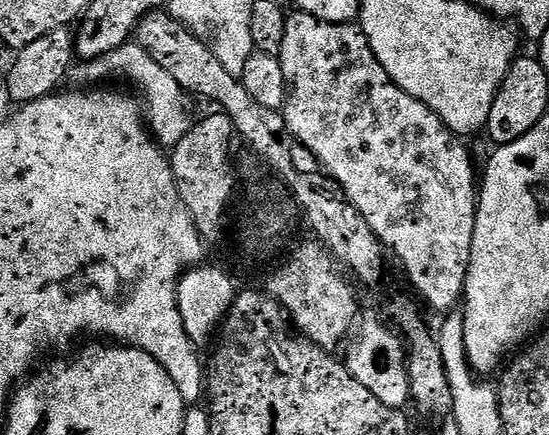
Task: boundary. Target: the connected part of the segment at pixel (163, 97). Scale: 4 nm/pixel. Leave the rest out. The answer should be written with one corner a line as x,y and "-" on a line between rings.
127,43
108,55
97,57
95,61
85,62
81,67
82,77
86,81
102,81
105,77
118,77
121,73
126,77
134,76
140,84
146,85
144,113
158,144
163,147
173,147
176,143
180,143
180,139
184,139
188,128
185,101
187,98
184,96
184,90
174,82
172,75
168,75
168,71
160,67
160,63
156,63
156,59
152,59
152,55
148,55
148,51
144,51
144,47
136,43

